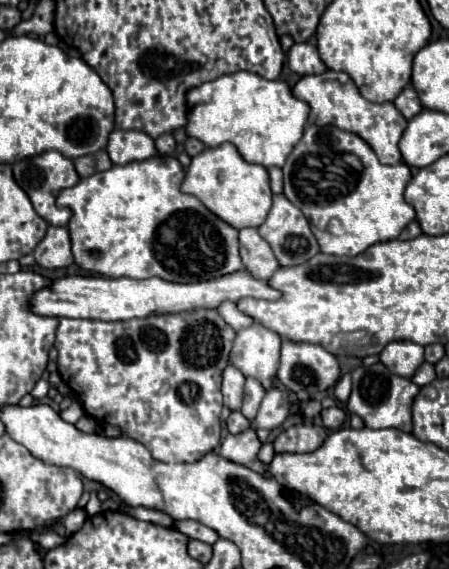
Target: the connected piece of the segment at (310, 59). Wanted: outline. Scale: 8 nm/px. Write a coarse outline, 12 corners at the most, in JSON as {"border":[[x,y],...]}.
{"border":[[293,44],[287,62],[299,76],[323,74],[321,62],[313,44]]}

